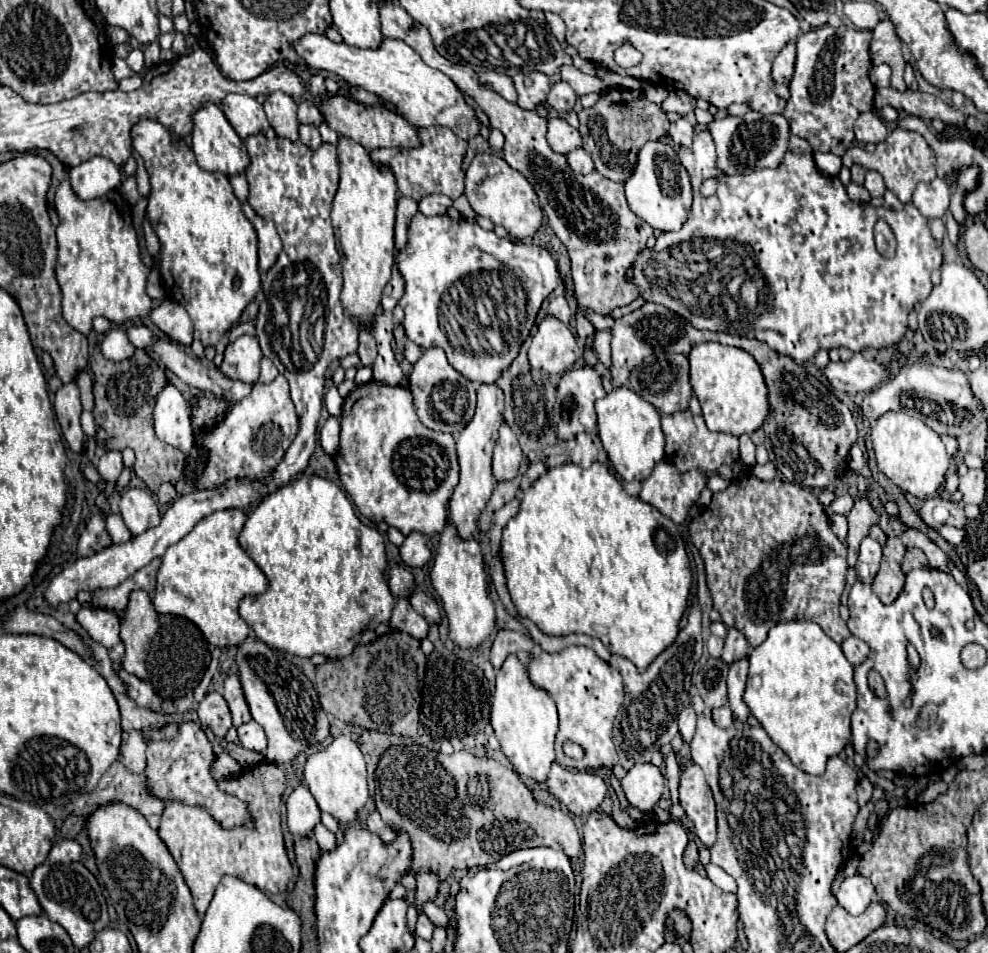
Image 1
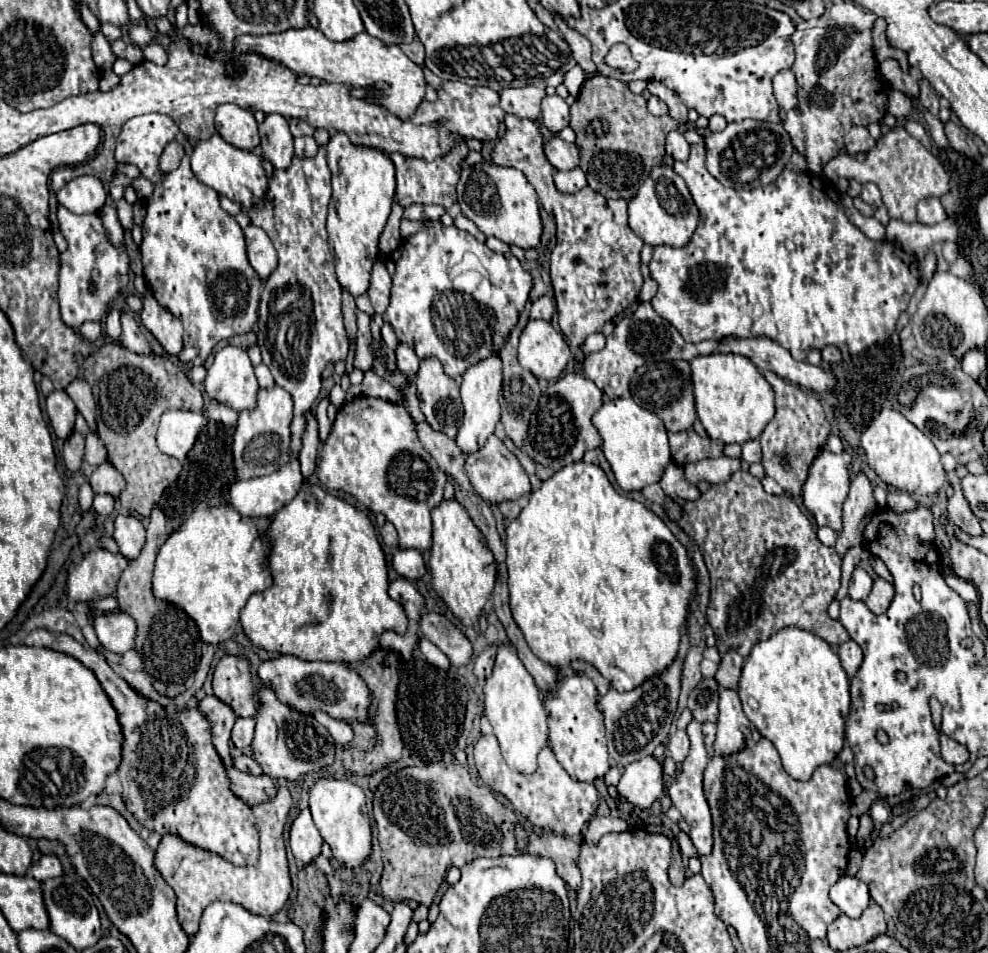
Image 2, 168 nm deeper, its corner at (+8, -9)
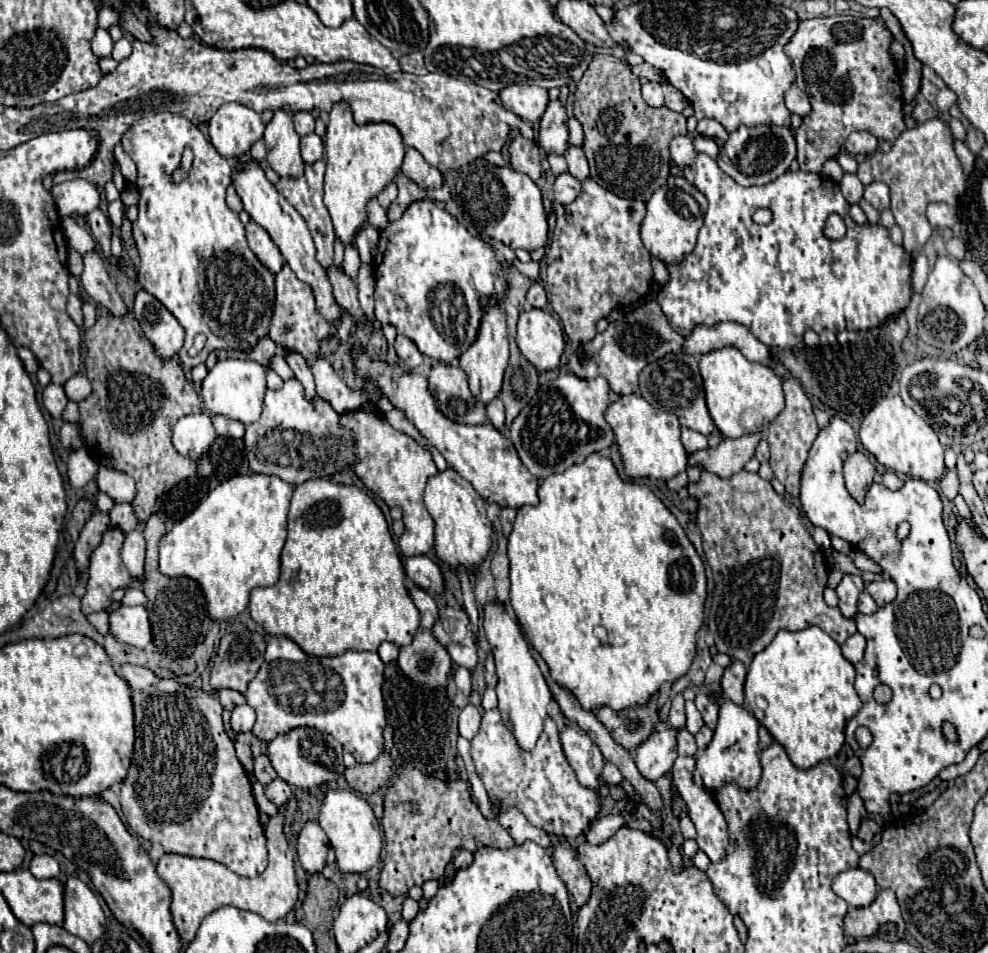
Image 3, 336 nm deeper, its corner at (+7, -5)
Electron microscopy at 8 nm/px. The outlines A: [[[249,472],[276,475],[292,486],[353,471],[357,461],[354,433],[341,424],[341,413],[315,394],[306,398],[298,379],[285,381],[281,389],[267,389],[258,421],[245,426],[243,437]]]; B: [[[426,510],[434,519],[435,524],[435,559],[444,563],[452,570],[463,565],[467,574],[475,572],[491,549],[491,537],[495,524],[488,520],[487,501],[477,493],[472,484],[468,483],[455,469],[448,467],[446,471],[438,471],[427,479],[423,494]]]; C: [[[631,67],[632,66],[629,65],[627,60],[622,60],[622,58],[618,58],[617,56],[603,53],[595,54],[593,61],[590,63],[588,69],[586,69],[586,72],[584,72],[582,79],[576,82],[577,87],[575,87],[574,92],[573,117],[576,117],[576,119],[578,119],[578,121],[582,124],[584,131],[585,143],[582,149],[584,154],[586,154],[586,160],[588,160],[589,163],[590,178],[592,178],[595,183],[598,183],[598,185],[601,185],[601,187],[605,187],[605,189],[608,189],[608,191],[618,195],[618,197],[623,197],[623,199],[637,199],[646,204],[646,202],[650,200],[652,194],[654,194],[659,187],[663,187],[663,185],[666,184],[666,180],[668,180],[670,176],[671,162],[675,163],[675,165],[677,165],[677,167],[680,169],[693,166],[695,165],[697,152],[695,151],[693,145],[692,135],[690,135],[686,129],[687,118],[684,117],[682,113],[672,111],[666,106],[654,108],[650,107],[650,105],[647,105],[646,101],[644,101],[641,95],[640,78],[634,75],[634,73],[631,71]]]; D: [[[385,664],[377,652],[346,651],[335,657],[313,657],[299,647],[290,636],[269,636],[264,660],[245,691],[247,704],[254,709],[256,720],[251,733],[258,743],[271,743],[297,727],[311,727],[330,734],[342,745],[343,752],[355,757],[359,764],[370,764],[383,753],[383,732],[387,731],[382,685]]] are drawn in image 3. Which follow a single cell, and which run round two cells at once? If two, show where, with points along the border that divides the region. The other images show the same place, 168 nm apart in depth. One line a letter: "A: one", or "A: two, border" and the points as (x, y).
A: one
B: one
C: two, border (688, 134), (678, 134), (669, 143), (668, 151), (671, 161)
D: one

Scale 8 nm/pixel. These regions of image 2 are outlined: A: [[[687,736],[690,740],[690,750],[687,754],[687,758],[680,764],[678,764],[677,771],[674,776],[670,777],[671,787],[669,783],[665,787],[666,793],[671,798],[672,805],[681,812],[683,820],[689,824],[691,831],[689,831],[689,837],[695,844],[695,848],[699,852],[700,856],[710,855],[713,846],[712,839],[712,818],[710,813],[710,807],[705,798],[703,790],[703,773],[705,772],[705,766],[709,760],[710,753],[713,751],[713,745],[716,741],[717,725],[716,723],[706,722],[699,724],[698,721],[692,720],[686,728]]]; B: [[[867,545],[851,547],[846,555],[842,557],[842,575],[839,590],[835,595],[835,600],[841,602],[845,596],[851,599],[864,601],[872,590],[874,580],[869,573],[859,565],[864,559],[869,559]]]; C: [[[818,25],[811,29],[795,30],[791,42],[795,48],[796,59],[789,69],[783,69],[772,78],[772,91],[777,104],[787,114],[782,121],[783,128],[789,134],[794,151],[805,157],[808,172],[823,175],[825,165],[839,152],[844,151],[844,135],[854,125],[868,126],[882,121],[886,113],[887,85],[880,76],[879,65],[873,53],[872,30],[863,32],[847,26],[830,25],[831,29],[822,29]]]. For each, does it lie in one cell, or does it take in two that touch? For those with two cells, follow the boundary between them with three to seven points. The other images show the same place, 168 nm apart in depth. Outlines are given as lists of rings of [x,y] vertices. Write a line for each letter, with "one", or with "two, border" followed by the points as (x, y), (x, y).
A: two, border (702, 724), (701, 734), (703, 736), (703, 743), (709, 753)
B: two, border (858, 564), (853, 568), (847, 585), (848, 595)
C: two, border (789, 68), (795, 77), (797, 99), (796, 104), (787, 112)

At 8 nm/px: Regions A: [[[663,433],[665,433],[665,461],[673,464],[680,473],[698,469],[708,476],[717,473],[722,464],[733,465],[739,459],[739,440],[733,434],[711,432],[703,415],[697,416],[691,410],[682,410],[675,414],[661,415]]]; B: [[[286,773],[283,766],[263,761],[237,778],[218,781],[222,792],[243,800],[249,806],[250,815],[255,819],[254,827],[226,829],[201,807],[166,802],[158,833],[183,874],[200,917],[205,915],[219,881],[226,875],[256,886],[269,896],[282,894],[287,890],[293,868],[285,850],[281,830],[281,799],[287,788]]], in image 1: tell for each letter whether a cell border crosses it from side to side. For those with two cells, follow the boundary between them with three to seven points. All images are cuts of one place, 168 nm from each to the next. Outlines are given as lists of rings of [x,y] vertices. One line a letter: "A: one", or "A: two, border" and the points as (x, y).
A: one
B: one

